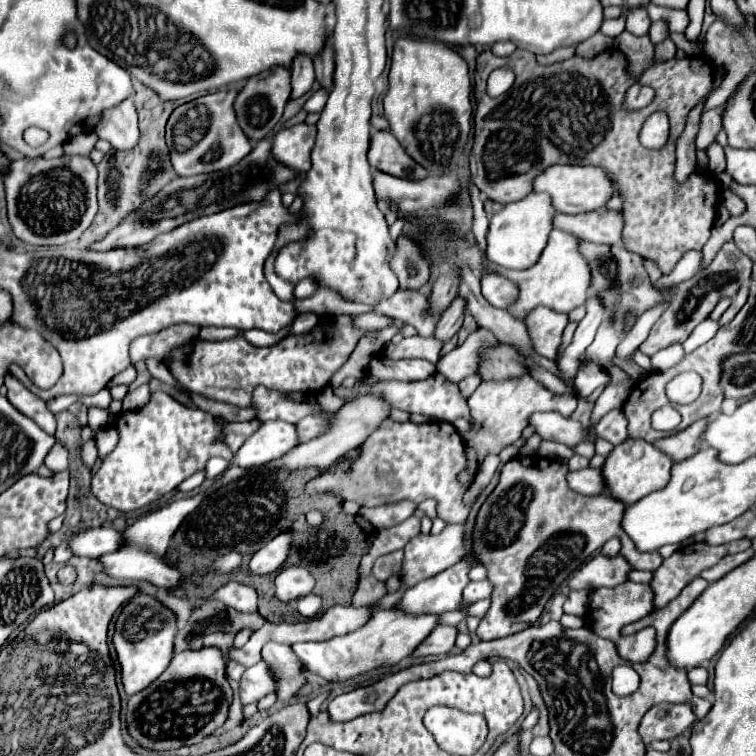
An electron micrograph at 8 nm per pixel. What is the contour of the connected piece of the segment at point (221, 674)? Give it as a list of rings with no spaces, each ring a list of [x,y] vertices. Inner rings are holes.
[[[201,647],[197,651],[175,653],[171,665],[151,687],[129,697],[127,729],[141,747],[153,751],[173,751],[195,745],[211,735],[227,719],[233,689],[225,677],[225,657],[217,647]]]

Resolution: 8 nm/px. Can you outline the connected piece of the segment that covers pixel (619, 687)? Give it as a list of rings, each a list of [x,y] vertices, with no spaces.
[[[619,665],[613,669],[613,691],[617,695],[631,695],[635,693],[639,687],[639,675],[627,667],[627,665]]]

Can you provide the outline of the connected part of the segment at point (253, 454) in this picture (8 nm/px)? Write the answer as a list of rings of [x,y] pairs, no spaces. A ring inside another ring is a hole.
[[[265,421],[245,445],[235,453],[235,465],[255,467],[283,457],[299,445],[295,425],[285,421]]]

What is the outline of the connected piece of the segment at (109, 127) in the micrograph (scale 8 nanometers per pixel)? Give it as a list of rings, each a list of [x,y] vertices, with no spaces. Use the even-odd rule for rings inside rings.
[[[125,99],[119,105],[105,109],[99,123],[95,125],[95,133],[101,139],[107,139],[119,151],[133,147],[139,141],[137,111],[133,107],[133,99]]]

